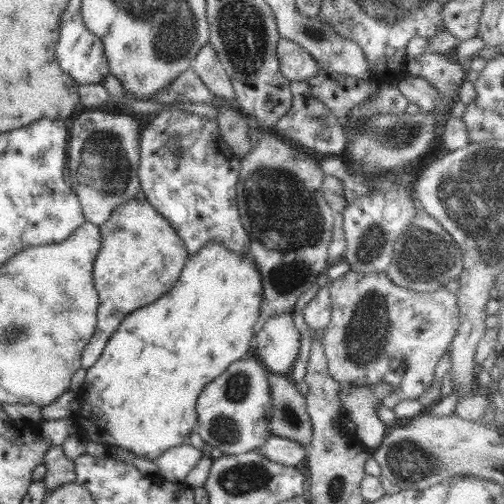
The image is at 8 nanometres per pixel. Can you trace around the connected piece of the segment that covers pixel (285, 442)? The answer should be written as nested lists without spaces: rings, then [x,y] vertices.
[[[271,435],[267,443],[256,451],[268,460],[289,467],[298,466],[307,458],[307,448],[303,444],[278,435]]]

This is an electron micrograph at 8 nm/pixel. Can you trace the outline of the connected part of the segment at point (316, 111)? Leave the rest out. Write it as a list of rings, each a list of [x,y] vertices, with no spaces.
[[[291,81],[291,93],[293,101],[288,112],[278,120],[273,131],[280,138],[289,142],[298,143],[304,150],[310,150],[314,154],[322,155],[343,155],[347,148],[348,140],[343,128],[342,118],[334,116],[310,90],[307,82]]]

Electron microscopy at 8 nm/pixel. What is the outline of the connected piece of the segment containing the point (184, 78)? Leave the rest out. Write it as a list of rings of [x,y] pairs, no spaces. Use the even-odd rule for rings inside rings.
[[[192,68],[180,73],[167,88],[159,90],[152,100],[157,100],[162,104],[172,104],[173,102],[192,103],[202,102],[211,103],[215,94],[202,82],[202,79]]]

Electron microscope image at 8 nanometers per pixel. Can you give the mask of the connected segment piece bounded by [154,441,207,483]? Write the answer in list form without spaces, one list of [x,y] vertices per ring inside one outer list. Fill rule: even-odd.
[[[187,441],[180,446],[173,446],[166,450],[154,462],[159,468],[158,475],[168,482],[178,483],[184,481],[190,470],[206,454],[207,450],[200,451],[192,447],[190,442]]]

